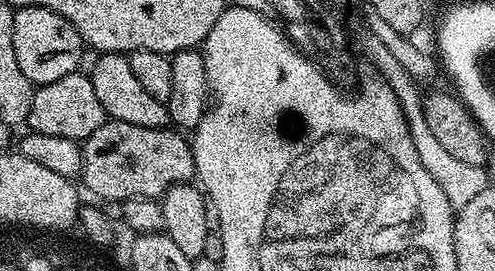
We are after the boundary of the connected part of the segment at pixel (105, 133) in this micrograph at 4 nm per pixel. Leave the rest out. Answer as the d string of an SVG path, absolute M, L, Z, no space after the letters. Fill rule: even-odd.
M108 119L82 142L84 190L96 193L100 202L125 202L134 197L159 199L174 185L188 184L195 177L190 140L174 128L133 127Z

